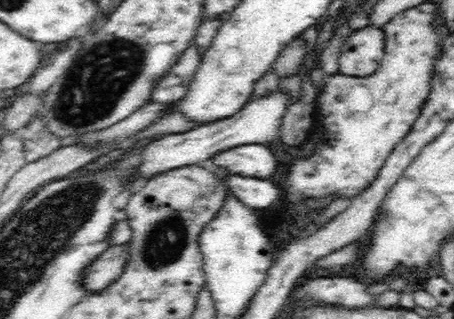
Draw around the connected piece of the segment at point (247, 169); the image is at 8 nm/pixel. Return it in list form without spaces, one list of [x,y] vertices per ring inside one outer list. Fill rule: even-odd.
[[[265,144],[239,145],[238,147],[228,149],[228,151],[224,150],[214,154],[211,161],[216,167],[223,167],[234,175],[268,180],[273,177],[277,165],[274,152]]]

